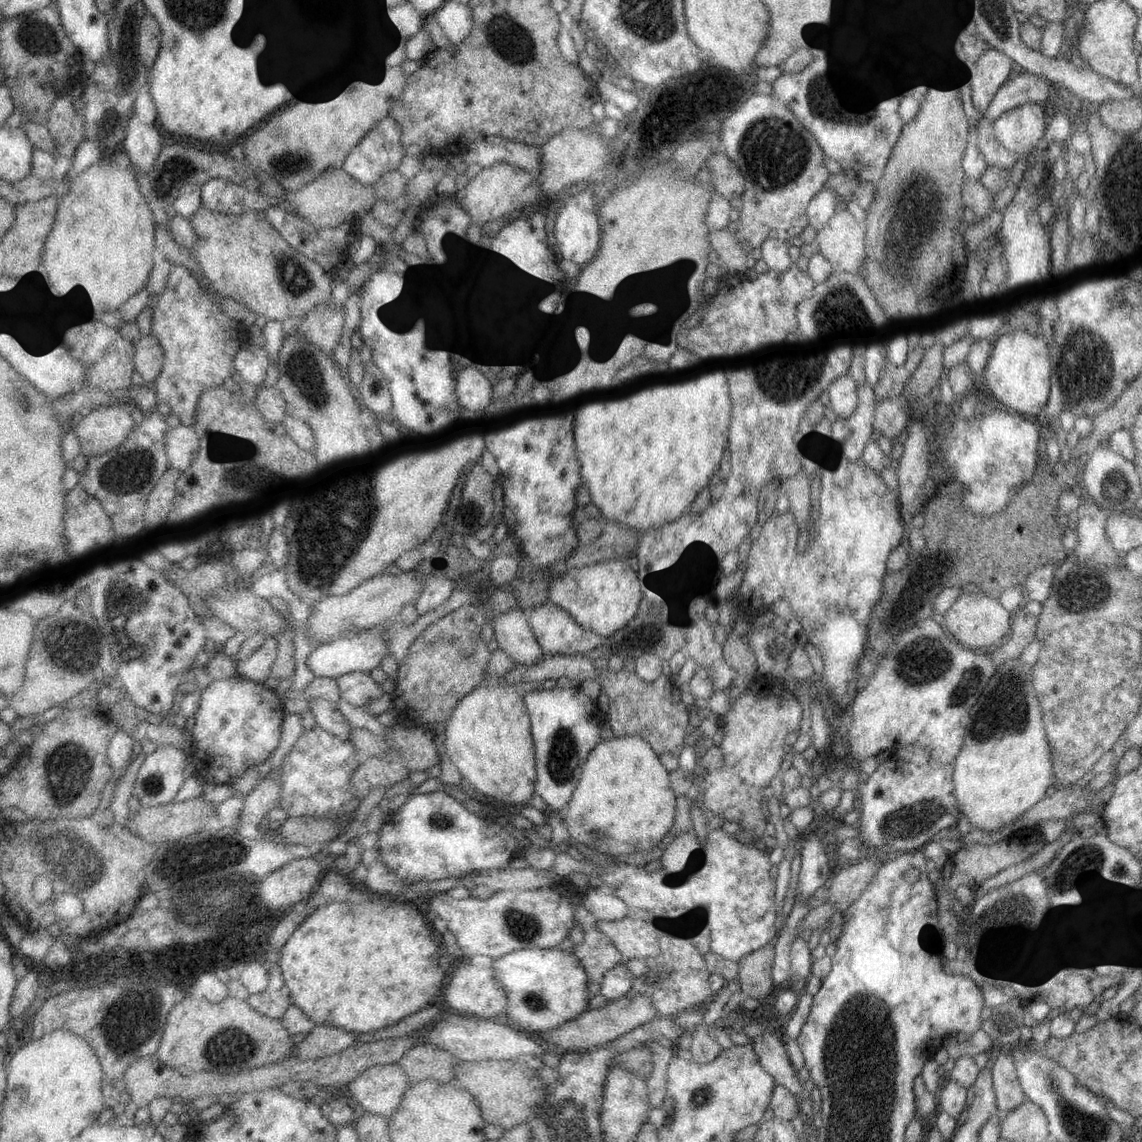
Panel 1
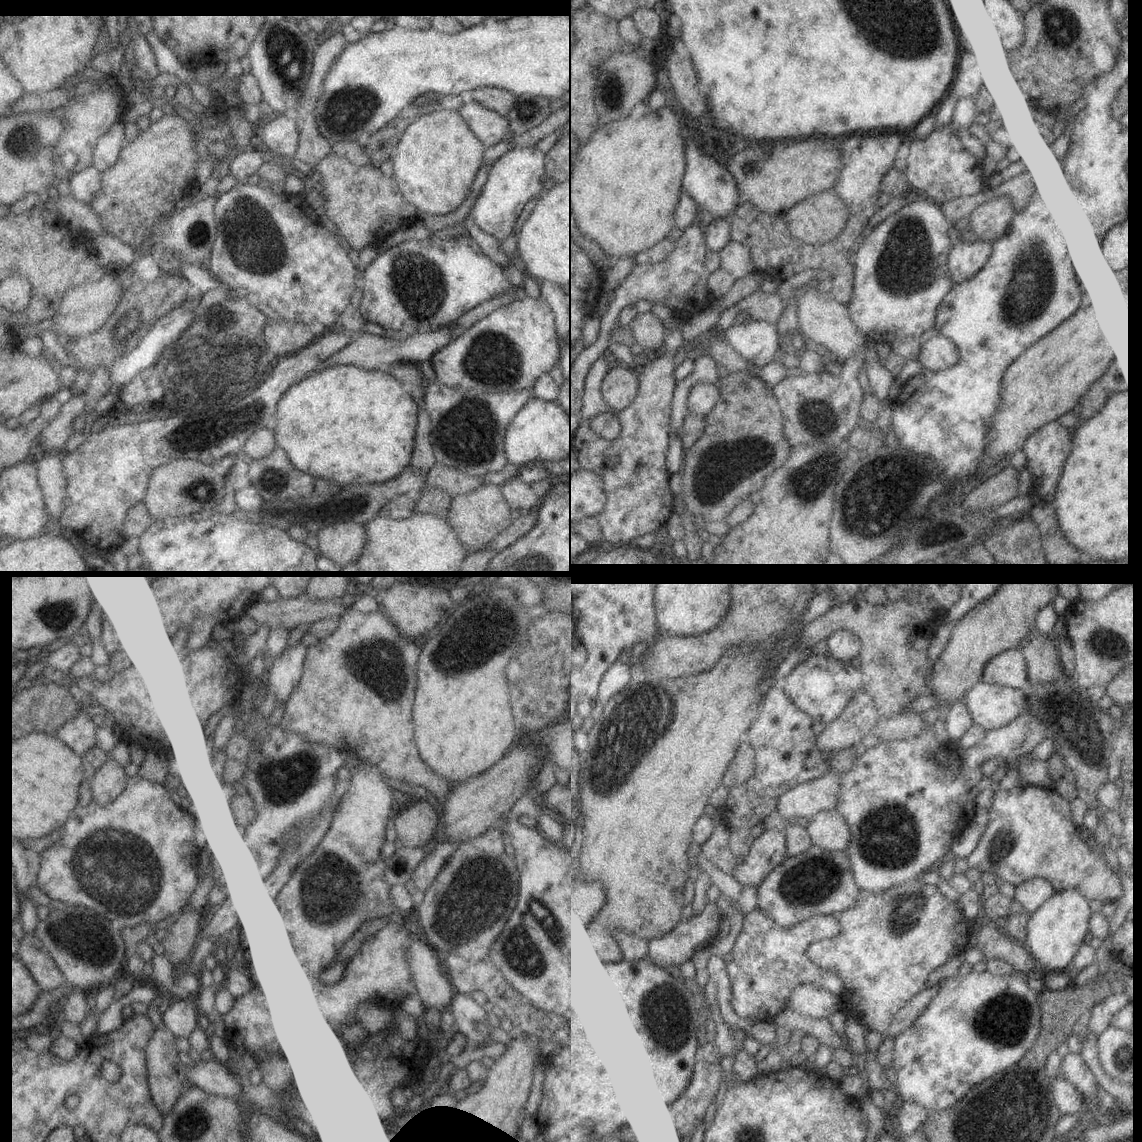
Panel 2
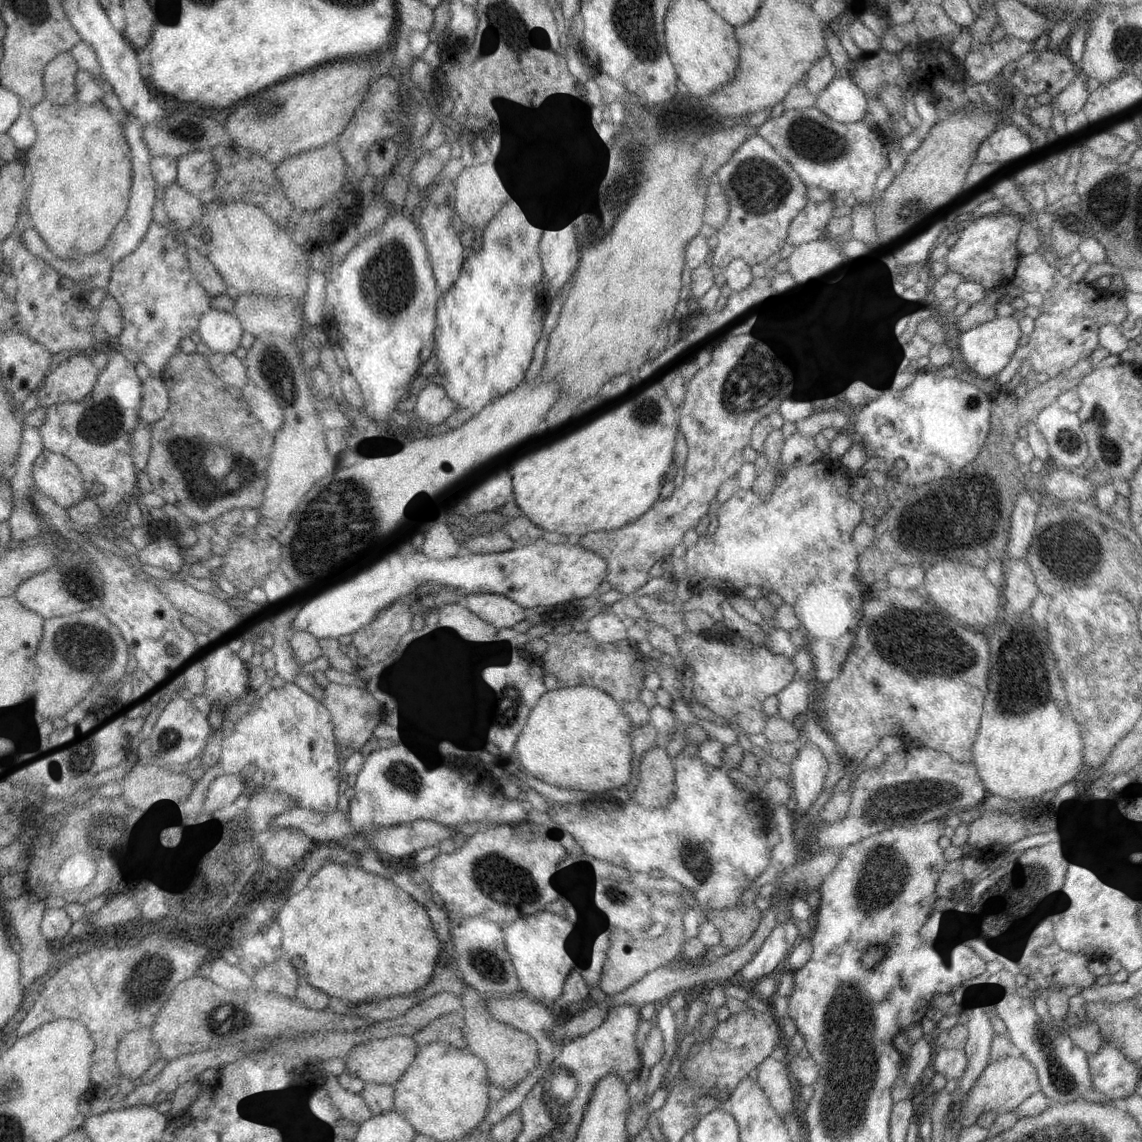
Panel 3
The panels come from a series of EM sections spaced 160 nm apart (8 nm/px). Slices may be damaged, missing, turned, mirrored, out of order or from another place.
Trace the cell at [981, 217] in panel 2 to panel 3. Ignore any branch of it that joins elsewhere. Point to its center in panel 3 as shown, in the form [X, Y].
[477, 195]

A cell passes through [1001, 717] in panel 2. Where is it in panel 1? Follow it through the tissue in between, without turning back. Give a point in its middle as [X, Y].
[1018, 130]

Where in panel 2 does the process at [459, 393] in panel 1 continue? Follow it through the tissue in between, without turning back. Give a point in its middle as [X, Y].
[938, 354]

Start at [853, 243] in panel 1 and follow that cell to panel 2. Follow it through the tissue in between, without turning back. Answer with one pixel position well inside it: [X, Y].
[827, 831]

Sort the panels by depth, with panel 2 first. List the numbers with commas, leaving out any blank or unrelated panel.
2, 3, 1

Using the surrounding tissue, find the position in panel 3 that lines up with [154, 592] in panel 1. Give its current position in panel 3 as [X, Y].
[165, 599]

